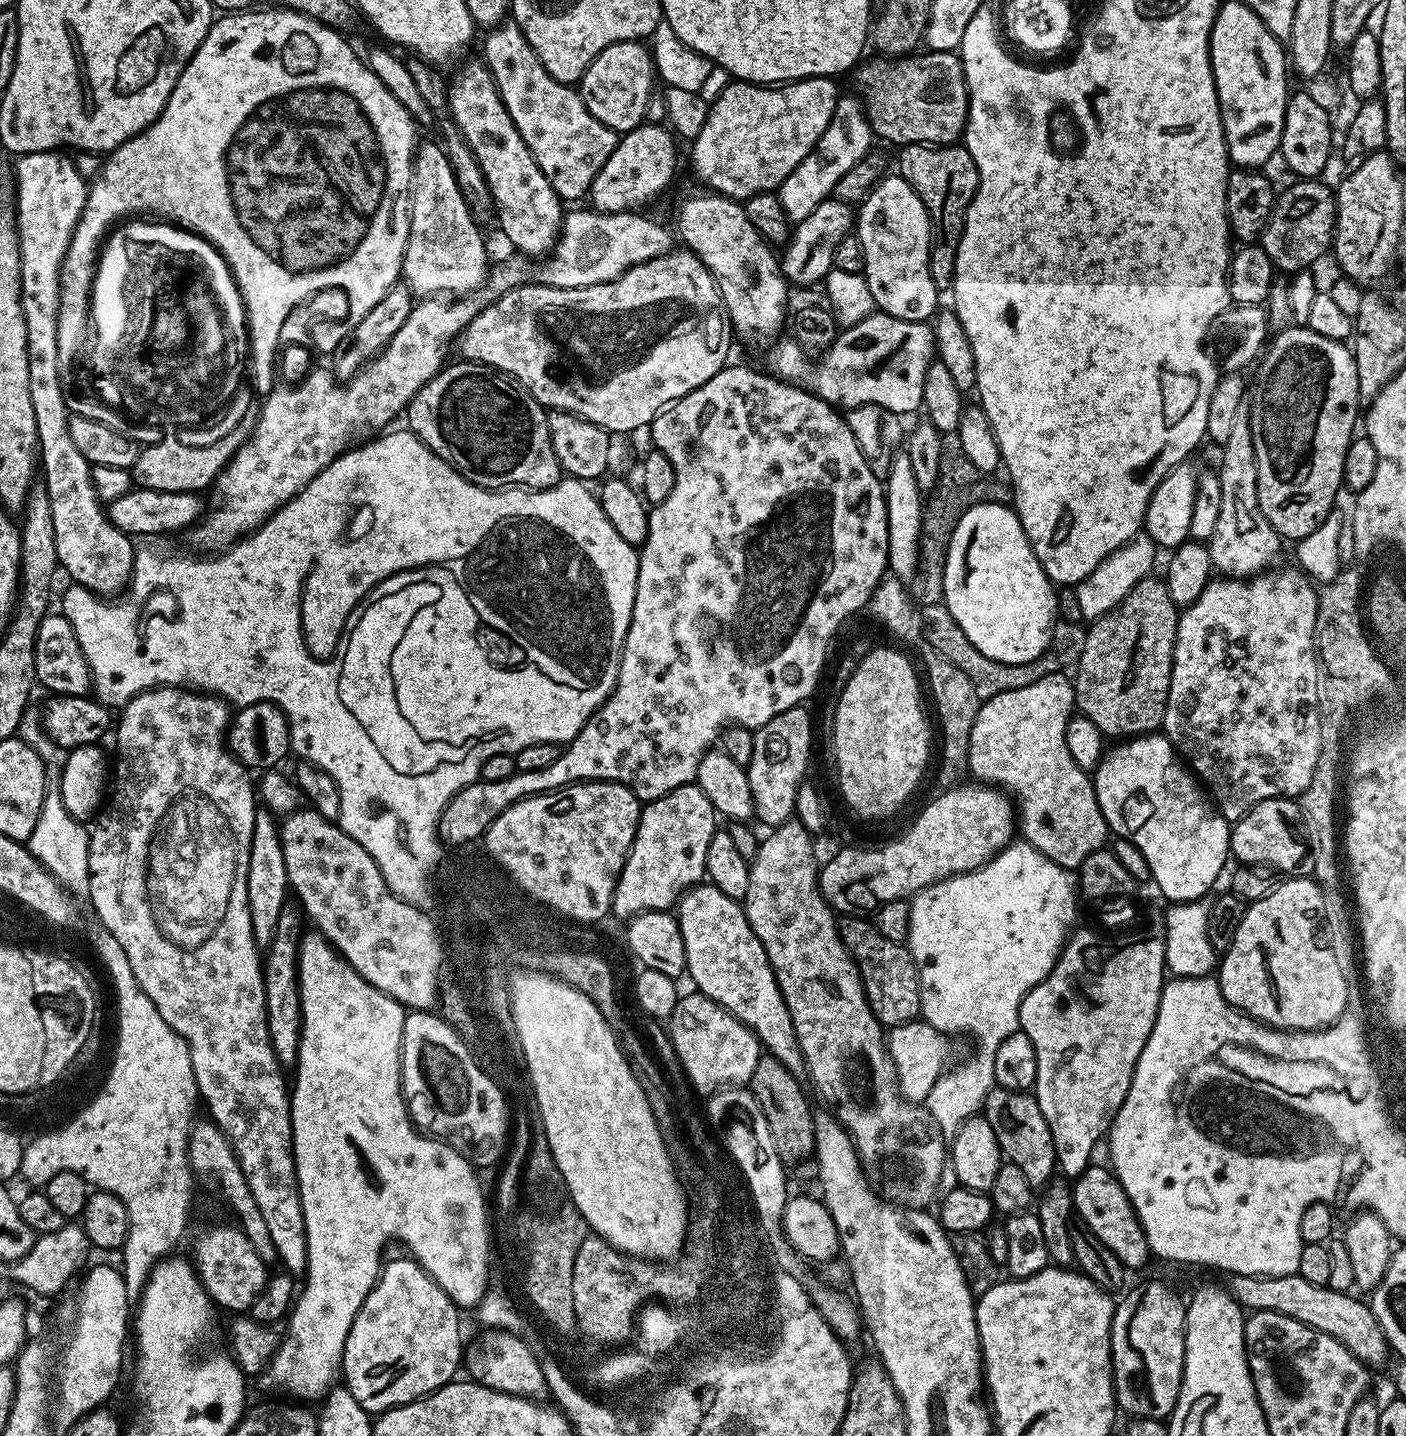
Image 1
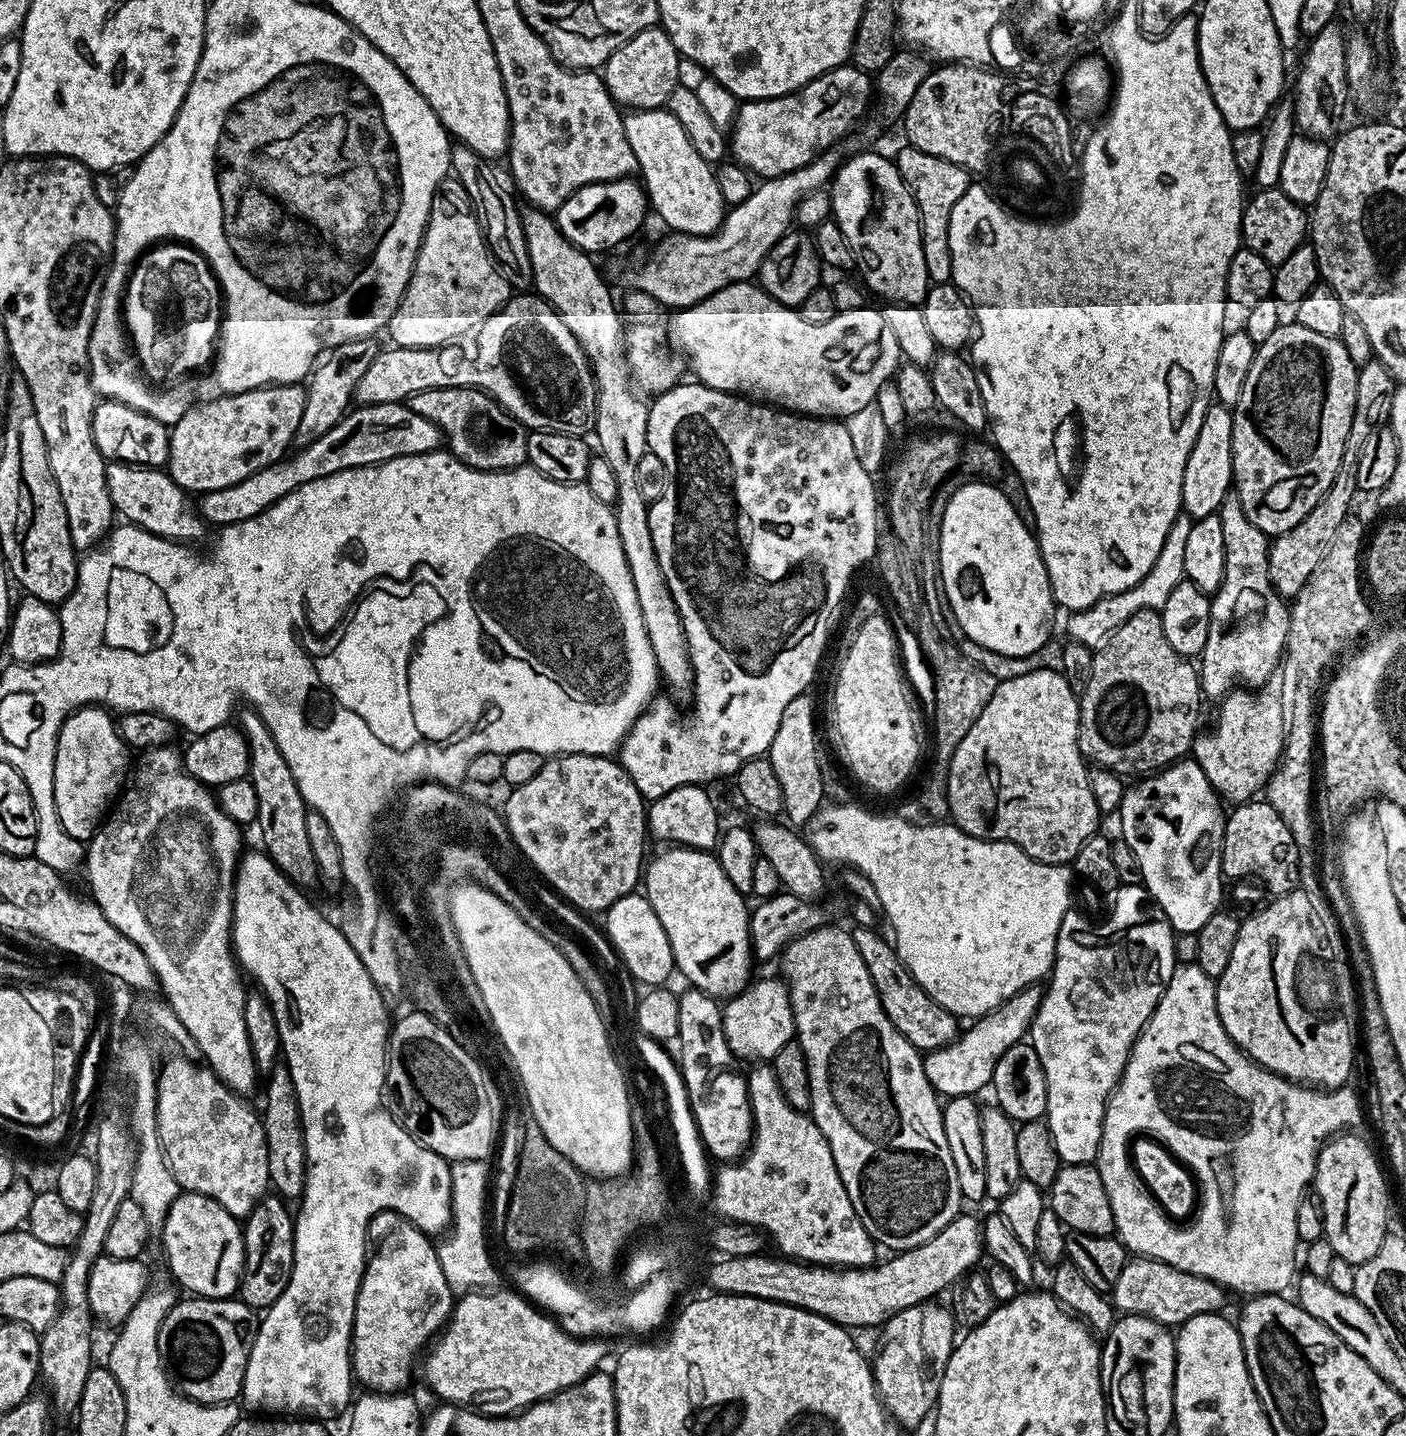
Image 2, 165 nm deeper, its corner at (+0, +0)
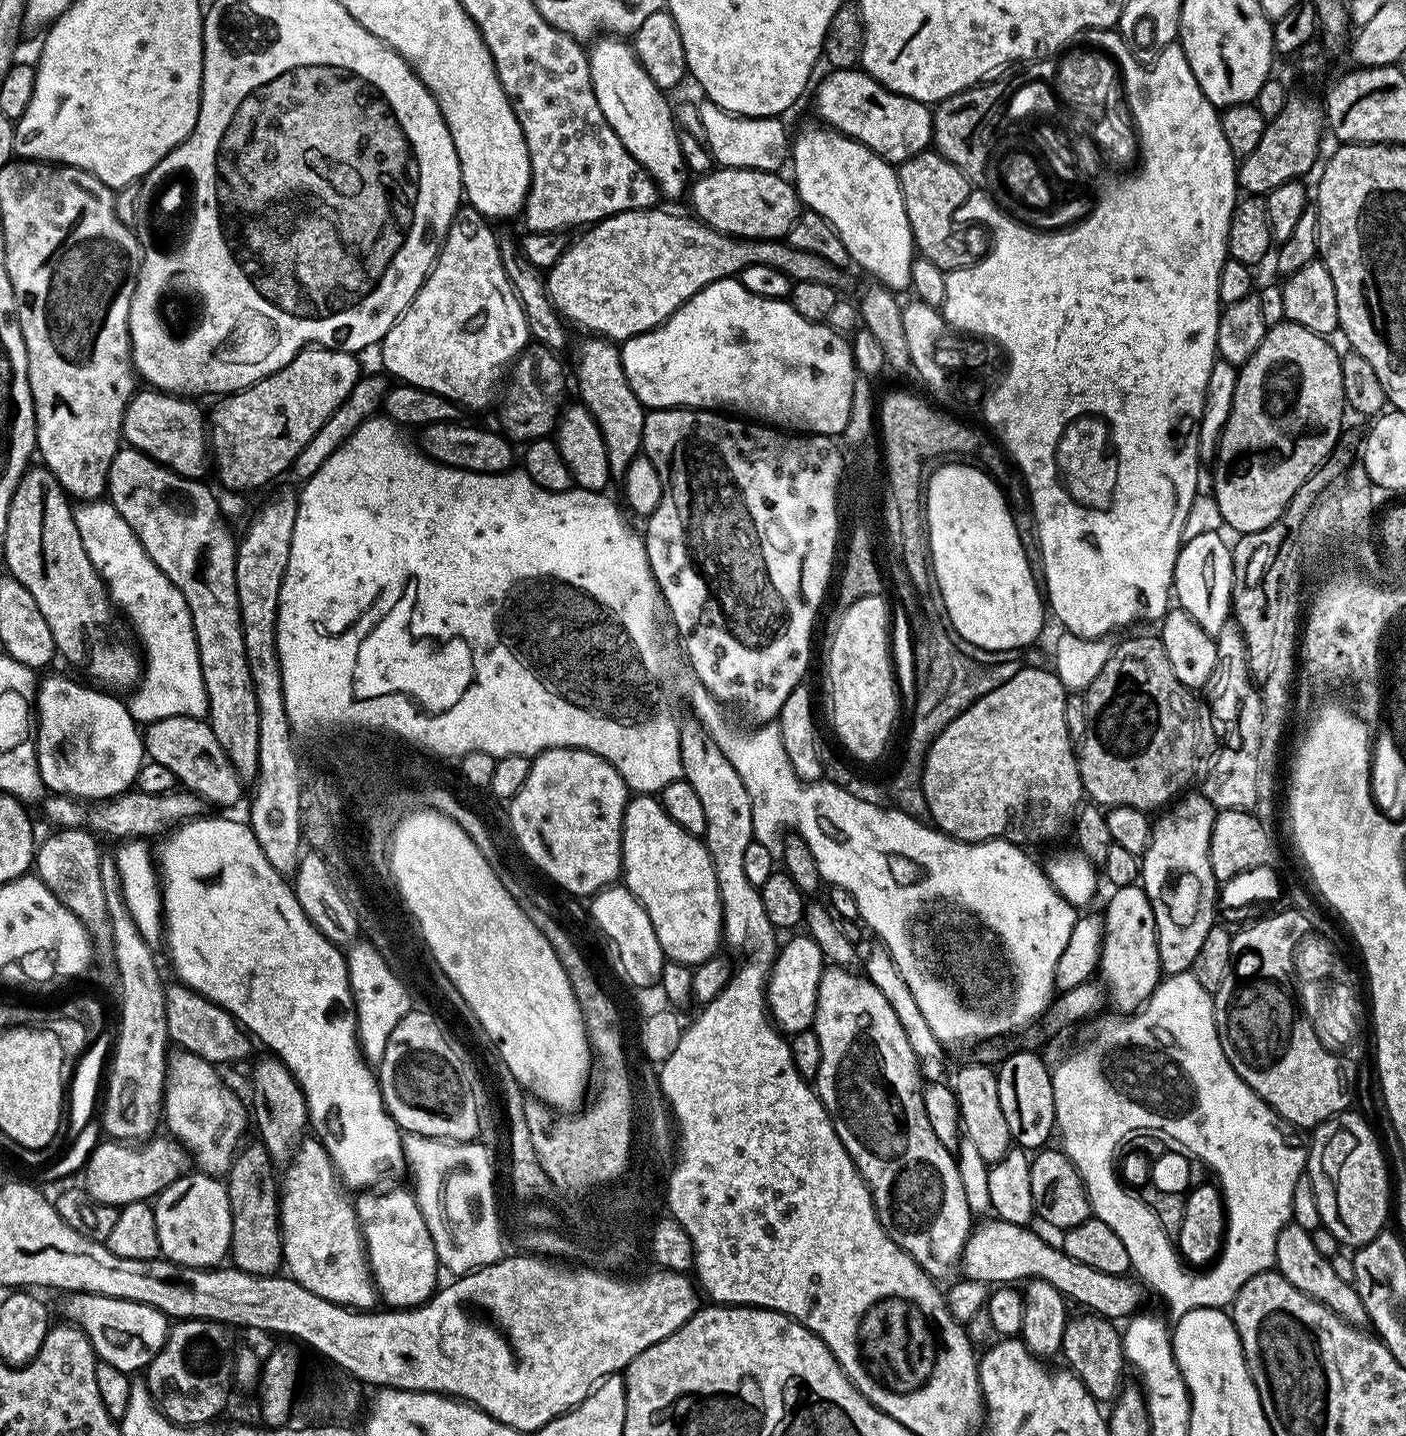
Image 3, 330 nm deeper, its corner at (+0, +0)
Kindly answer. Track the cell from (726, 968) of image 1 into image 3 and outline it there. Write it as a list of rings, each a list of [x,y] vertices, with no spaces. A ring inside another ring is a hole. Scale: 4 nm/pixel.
[[[636,794],[629,799],[626,810],[624,811],[624,821],[622,822],[622,858],[624,859],[624,867],[622,869],[622,884],[627,888],[641,906],[646,910],[646,914],[650,918],[650,922],[654,926],[654,934],[658,938],[658,942],[662,946],[665,957],[673,964],[686,964],[695,966],[706,962],[711,956],[717,955],[718,949],[722,944],[722,933],[724,930],[724,908],[720,904],[720,891],[716,885],[716,871],[712,865],[712,859],[704,846],[703,839],[690,835],[686,830],[682,830],[682,826],[678,826],[678,822],[674,822],[670,818],[670,814],[666,814],[666,810],[660,805],[659,799],[652,794]]]

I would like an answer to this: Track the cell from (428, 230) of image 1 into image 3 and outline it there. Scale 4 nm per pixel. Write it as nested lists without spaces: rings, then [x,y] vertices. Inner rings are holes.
[[[471,206],[456,209],[456,216],[452,219],[444,246],[428,273],[428,279],[378,345],[380,360],[385,368],[383,371],[389,377],[397,376],[397,381],[444,396],[461,409],[490,407],[492,387],[500,379],[500,383],[505,379],[510,365],[530,344],[526,314],[512,289],[512,283],[508,281],[500,257],[500,241],[491,227],[493,225],[488,217]]]

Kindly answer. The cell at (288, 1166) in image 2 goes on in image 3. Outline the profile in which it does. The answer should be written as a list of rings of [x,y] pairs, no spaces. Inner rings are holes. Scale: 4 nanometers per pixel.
[[[304,1138],[296,1145],[285,1168],[288,1169],[282,1172],[278,1195],[280,1241],[284,1251],[282,1264],[287,1275],[306,1286],[310,1294],[326,1298],[326,1302],[343,1304],[353,1310],[375,1309],[378,1293],[376,1283],[372,1281],[372,1270],[368,1267],[364,1236],[356,1221],[356,1206],[353,1197],[340,1183],[330,1154],[319,1140]]]

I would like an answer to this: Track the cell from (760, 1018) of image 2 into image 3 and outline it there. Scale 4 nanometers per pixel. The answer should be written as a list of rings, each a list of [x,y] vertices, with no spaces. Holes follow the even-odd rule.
[[[807,934],[796,936],[793,940],[783,941],[782,947],[777,951],[775,960],[770,965],[770,975],[766,985],[766,999],[770,1009],[770,1019],[781,1033],[791,1034],[801,1032],[812,1027],[814,1010],[816,1009],[816,991],[820,976],[824,973],[826,961],[818,942],[814,942]]]

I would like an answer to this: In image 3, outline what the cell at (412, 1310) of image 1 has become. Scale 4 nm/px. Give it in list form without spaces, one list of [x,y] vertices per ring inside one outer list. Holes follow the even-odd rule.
[[[384,1188],[381,1192],[377,1190],[364,1190],[355,1197],[354,1203],[356,1206],[356,1221],[360,1223],[360,1232],[364,1236],[364,1247],[368,1253],[368,1267],[372,1270],[372,1281],[376,1283],[376,1291],[379,1299],[384,1300],[389,1309],[399,1310],[401,1308],[416,1308],[419,1304],[427,1304],[428,1299],[432,1296],[433,1292],[437,1291],[438,1283],[436,1279],[439,1278],[440,1272],[442,1273],[442,1265],[436,1259],[436,1251],[434,1250],[434,1242],[430,1238],[430,1230],[426,1230],[426,1218],[422,1218],[422,1210],[416,1204],[415,1195],[411,1191],[408,1192],[404,1188]]]

